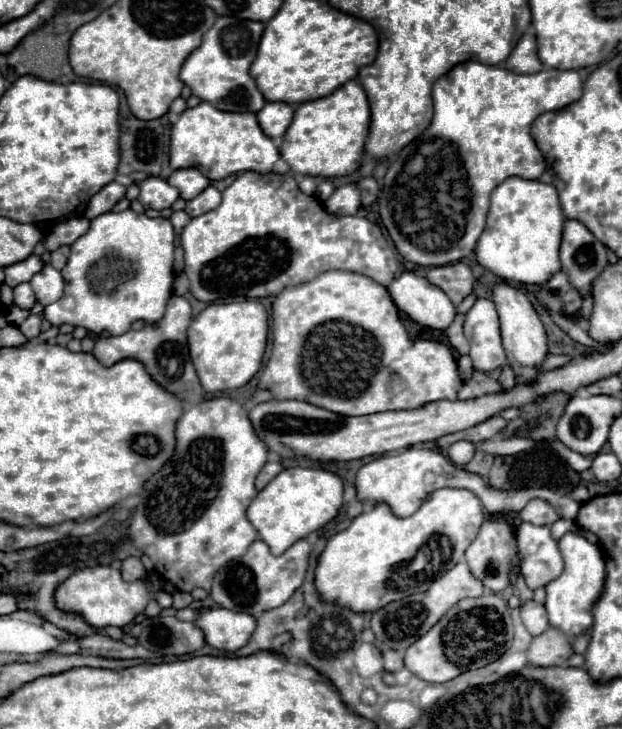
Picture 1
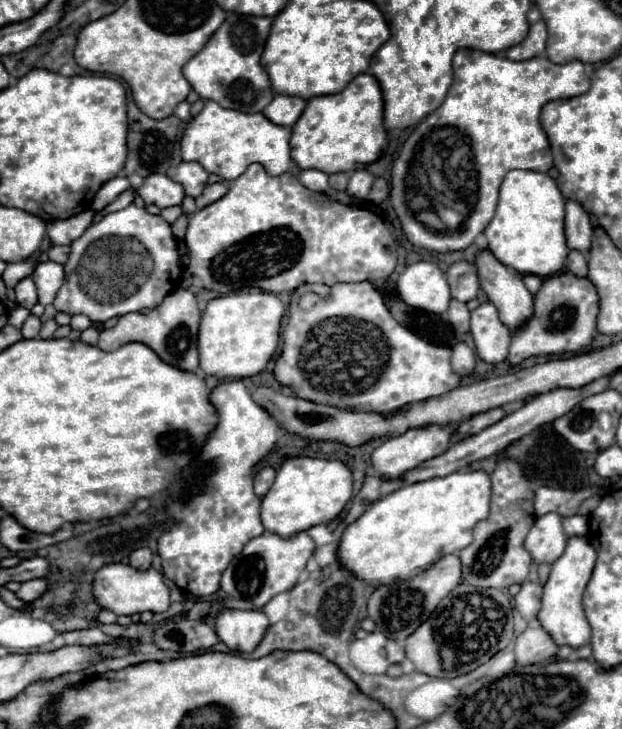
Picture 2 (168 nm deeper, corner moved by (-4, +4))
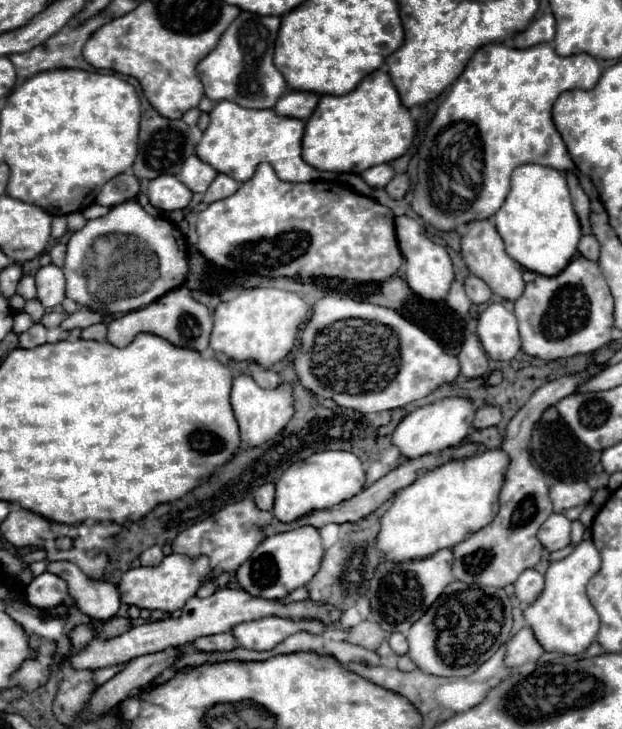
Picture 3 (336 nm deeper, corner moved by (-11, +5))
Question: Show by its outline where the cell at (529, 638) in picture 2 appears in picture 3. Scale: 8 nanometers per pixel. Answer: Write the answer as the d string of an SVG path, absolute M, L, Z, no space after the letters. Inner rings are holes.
M521 628L507 646L507 666L521 666L527 662L537 662L541 656L545 654L545 648L539 644L539 640L535 640L535 634L531 632L531 628Z

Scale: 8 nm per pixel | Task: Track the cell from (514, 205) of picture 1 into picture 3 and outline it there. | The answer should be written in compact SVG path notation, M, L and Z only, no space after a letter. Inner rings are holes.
M523 164L511 176L511 192L493 224L505 242L507 254L525 270L557 276L577 254L581 240L581 226L571 204L567 180L559 170L539 164Z

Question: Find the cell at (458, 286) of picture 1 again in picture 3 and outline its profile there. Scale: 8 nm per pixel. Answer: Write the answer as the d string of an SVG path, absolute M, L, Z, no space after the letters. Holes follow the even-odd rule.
M473 274L465 278L465 292L467 292L469 300L475 304L483 304L491 298L491 288L481 278L477 278Z

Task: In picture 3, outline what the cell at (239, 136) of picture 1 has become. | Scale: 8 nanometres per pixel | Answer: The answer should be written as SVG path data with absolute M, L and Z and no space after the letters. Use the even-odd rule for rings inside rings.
M221 100L209 112L211 122L203 132L201 142L195 148L195 154L211 164L217 172L223 172L239 182L245 182L253 176L257 164L269 162L275 174L285 182L311 182L319 178L319 170L311 168L301 158L301 138L305 122L297 118L281 118L273 110L249 110L241 108L235 102Z

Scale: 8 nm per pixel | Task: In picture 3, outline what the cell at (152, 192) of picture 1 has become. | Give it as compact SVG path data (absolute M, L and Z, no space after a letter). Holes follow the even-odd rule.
M163 174L149 182L147 196L155 208L163 212L171 212L171 210L187 208L193 192L183 182L179 182L175 176Z

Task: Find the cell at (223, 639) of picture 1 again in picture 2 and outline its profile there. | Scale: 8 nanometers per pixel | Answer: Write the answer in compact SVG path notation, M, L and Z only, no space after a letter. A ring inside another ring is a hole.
M230 609L216 617L216 635L232 651L252 653L270 627L268 617L262 611Z

